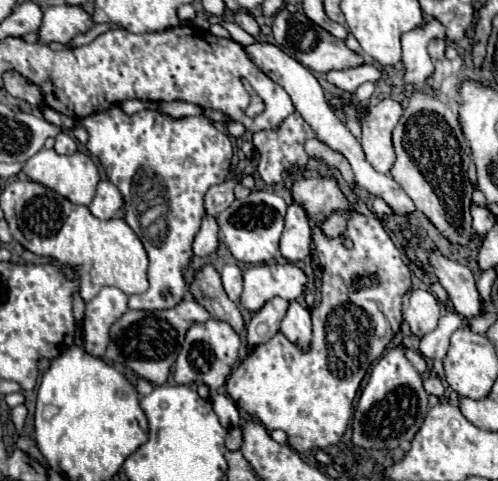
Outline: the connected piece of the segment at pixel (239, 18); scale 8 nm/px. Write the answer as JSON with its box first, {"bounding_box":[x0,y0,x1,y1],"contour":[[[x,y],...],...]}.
{"bounding_box":[234,14,260,38],"contour":[[[234,14],[234,20],[236,20],[236,24],[238,24],[242,30],[246,30],[248,34],[252,34],[254,38],[260,36],[260,26],[258,26],[258,22],[256,22],[250,14]]]}

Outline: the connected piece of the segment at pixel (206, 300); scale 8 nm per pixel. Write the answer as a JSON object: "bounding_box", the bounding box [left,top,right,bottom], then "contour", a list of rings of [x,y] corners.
{"bounding_box":[188,264,244,332],"contour":[[[204,264],[196,274],[194,280],[188,286],[188,292],[192,294],[192,298],[208,310],[210,318],[214,320],[222,320],[228,322],[236,332],[240,332],[244,328],[244,320],[242,314],[236,306],[236,302],[232,302],[224,288],[222,288],[222,280],[220,274],[216,272],[216,268],[212,264]]]}

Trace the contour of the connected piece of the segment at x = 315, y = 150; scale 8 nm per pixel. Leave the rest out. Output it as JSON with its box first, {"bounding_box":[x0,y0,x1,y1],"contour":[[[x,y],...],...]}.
{"bounding_box":[304,138,356,190],"contour":[[[312,138],[312,140],[306,140],[304,144],[304,150],[308,156],[324,162],[326,166],[332,166],[332,168],[338,168],[340,174],[344,176],[346,184],[350,186],[350,190],[356,188],[356,182],[354,182],[354,176],[352,176],[352,170],[350,170],[350,164],[348,160],[340,154],[340,152],[334,152],[332,148],[328,148],[324,142],[320,142],[318,138]]]}

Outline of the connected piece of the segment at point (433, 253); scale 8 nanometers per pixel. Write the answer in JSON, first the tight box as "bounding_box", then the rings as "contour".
{"bounding_box":[426,248,482,318],"contour":[[[436,248],[428,250],[426,254],[428,254],[428,264],[434,268],[438,282],[446,288],[456,312],[462,314],[464,318],[478,316],[482,312],[482,302],[470,268],[442,256]]]}

